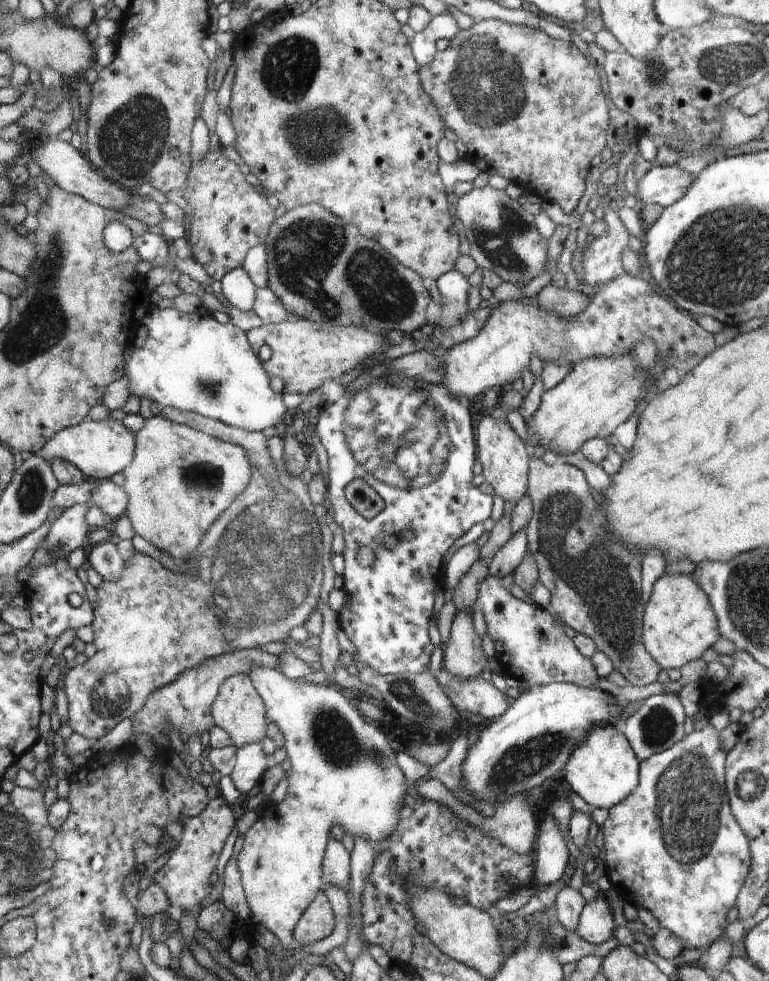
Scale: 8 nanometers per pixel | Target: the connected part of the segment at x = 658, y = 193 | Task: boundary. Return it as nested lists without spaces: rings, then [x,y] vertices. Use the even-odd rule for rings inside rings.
[[[654,164],[644,176],[637,181],[636,197],[640,206],[660,204],[666,208],[679,201],[691,186],[691,178],[683,168],[677,165],[662,166]]]

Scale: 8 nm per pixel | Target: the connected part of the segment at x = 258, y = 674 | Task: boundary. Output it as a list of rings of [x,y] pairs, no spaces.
[[[252,666],[252,670],[250,670],[250,674],[248,675],[249,678],[252,680],[252,683],[255,684],[255,690],[259,692],[259,695],[262,696],[264,706],[267,707],[268,712],[268,720],[269,722],[275,722],[280,730],[280,734],[284,737],[284,749],[286,750],[286,756],[287,759],[290,761],[291,766],[287,769],[287,780],[288,780],[288,787],[287,787],[287,793],[285,795],[284,800],[280,804],[274,804],[274,805],[268,805],[266,808],[262,809],[259,813],[259,818],[250,826],[250,829],[245,833],[241,841],[237,844],[238,847],[238,854],[237,854],[237,866],[238,866],[238,872],[240,872],[240,882],[242,882],[242,888],[244,890],[244,894],[246,896],[246,902],[248,902],[248,908],[250,908],[250,918],[252,922],[254,923],[261,923],[262,925],[266,926],[268,930],[272,932],[272,934],[276,935],[278,940],[284,944],[286,947],[294,947],[296,945],[295,941],[295,927],[299,924],[298,920],[300,920],[301,917],[306,913],[308,908],[310,907],[311,903],[315,901],[316,894],[319,894],[320,886],[314,886],[314,876],[320,880],[320,836],[328,836],[328,832],[330,832],[330,828],[332,828],[332,824],[342,824],[342,829],[344,834],[349,834],[352,838],[368,838],[372,844],[374,844],[374,850],[376,852],[380,852],[382,850],[382,846],[389,841],[392,837],[396,834],[396,829],[399,828],[400,824],[400,817],[401,817],[401,811],[404,808],[404,805],[406,805],[406,780],[404,780],[404,776],[402,776],[402,770],[398,768],[398,764],[396,764],[396,756],[394,756],[394,750],[390,748],[390,744],[388,744],[388,740],[386,740],[386,736],[378,730],[378,728],[374,728],[372,724],[368,724],[364,718],[362,718],[362,714],[358,714],[358,710],[340,694],[340,692],[336,692],[336,690],[332,690],[332,688],[324,688],[325,685],[320,684],[320,686],[314,686],[314,684],[304,684],[304,682],[310,682],[305,681],[302,678],[296,678],[290,679],[286,678],[282,672],[278,672],[278,670],[274,670],[274,668],[268,668],[266,666]]]

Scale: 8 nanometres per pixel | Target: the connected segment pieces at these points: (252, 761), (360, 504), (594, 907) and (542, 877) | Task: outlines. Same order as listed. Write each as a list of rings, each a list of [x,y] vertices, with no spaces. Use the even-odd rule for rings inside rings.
[[[261,742],[237,748],[235,766],[229,775],[238,792],[251,794],[256,791],[260,778],[266,770],[277,765],[274,756],[264,756]]]
[[[356,478],[348,482],[344,490],[348,502],[363,518],[372,519],[384,510],[382,498],[368,485],[366,480]]]
[[[599,892],[598,897],[584,906],[575,932],[588,943],[600,945],[612,938],[616,927],[614,916],[610,914],[610,906]]]
[[[546,815],[538,825],[538,836],[534,846],[536,854],[536,882],[534,890],[546,889],[546,886],[559,881],[571,861],[562,828],[552,815]]]

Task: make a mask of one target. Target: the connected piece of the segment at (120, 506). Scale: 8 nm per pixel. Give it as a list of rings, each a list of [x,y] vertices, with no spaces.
[[[110,479],[98,482],[98,488],[92,494],[92,500],[88,506],[96,506],[113,520],[118,519],[126,513],[128,506],[128,494],[122,490],[122,487],[112,483]]]

